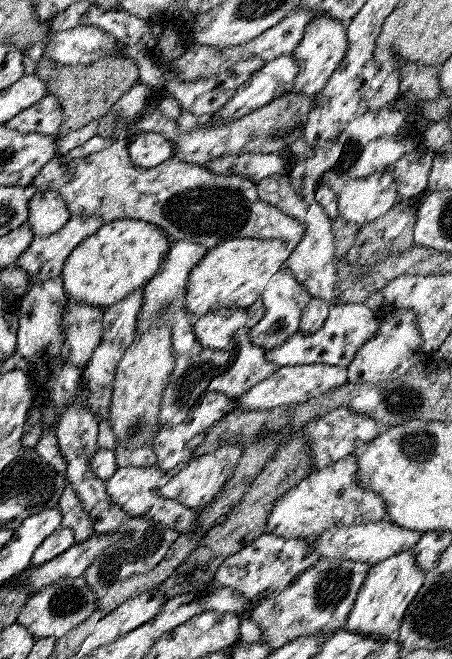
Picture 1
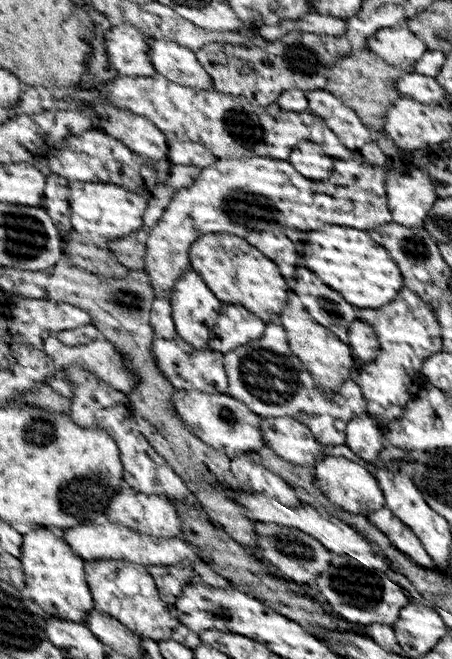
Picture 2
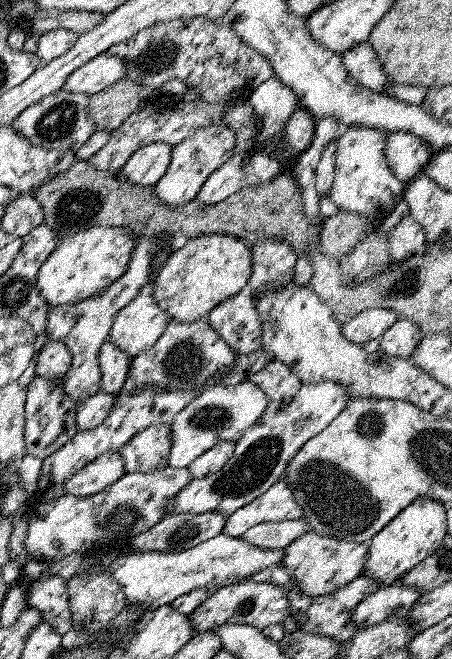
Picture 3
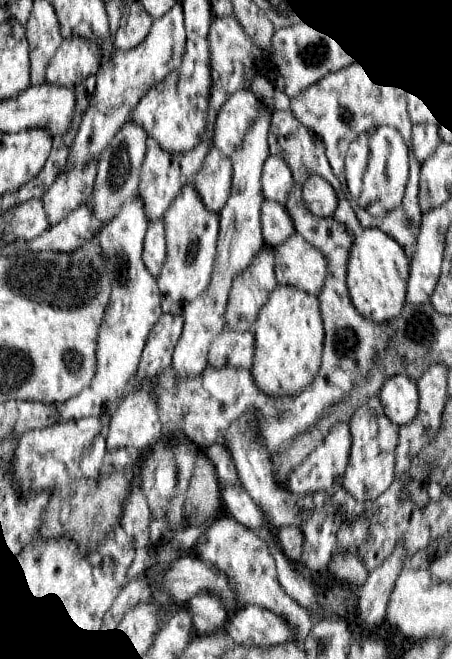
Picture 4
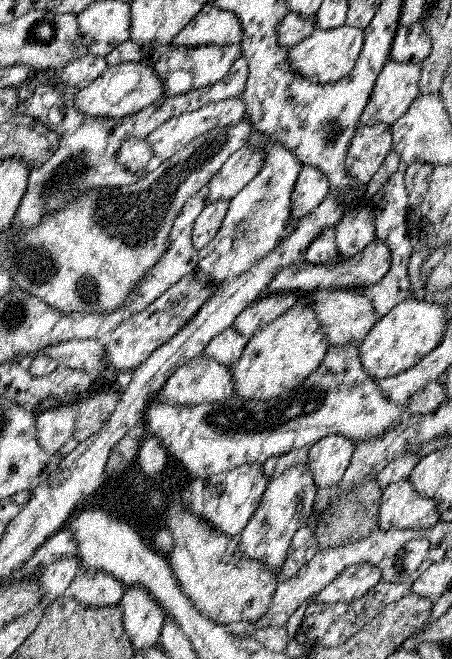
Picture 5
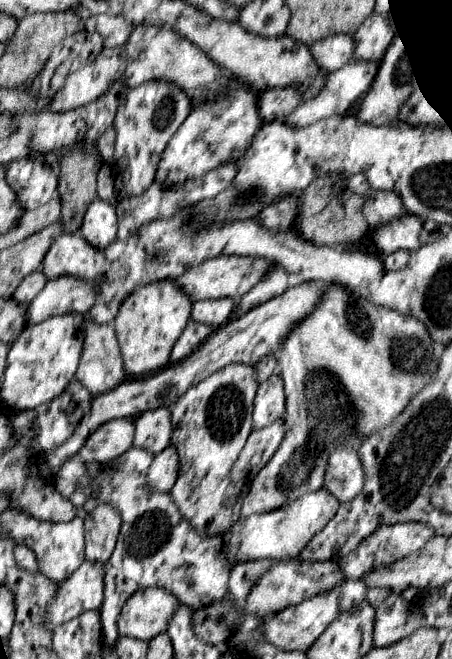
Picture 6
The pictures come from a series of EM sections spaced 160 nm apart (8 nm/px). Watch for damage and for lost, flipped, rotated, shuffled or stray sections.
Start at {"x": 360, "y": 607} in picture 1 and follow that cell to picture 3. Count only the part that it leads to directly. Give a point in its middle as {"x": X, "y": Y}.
{"x": 417, "y": 531}

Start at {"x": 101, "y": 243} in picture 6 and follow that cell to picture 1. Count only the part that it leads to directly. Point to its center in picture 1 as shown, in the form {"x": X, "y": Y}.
{"x": 148, "y": 149}

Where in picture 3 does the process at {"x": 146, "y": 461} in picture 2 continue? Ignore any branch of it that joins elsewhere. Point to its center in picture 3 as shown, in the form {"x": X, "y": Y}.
{"x": 276, "y": 505}

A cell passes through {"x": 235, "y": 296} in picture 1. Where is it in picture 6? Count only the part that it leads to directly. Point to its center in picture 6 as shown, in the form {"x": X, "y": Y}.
{"x": 147, "y": 324}

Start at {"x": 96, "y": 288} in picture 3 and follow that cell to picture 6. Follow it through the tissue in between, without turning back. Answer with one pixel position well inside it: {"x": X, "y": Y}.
{"x": 42, "y": 362}

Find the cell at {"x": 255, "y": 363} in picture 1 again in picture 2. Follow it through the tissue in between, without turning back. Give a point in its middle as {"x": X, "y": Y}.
{"x": 265, "y": 375}

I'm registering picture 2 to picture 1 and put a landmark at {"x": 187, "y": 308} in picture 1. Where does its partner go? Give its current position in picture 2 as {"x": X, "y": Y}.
{"x": 271, "y": 304}

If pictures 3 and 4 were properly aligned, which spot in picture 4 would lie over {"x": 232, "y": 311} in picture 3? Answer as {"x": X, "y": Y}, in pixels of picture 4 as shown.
{"x": 240, "y": 351}

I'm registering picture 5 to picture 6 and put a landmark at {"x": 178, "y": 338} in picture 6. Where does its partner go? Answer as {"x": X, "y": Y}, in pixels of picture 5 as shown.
{"x": 270, "y": 325}

